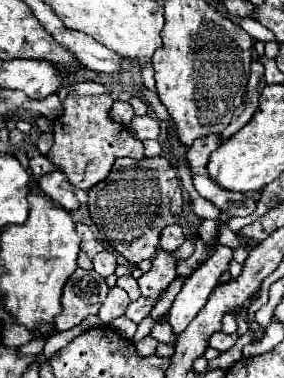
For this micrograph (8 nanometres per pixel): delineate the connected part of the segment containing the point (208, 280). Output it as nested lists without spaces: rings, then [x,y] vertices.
[[[218,244],[214,254],[188,278],[182,292],[176,296],[170,308],[170,326],[176,334],[192,322],[192,318],[204,308],[210,292],[216,288],[220,276],[232,262],[232,248]]]

